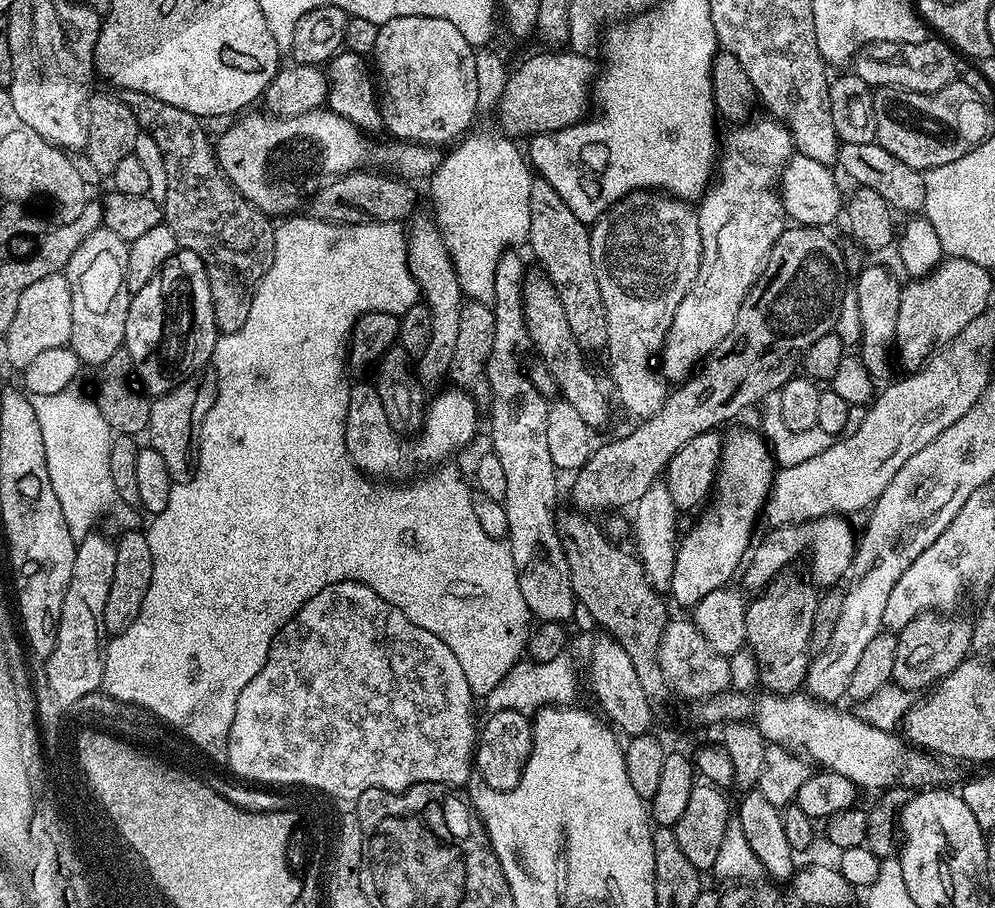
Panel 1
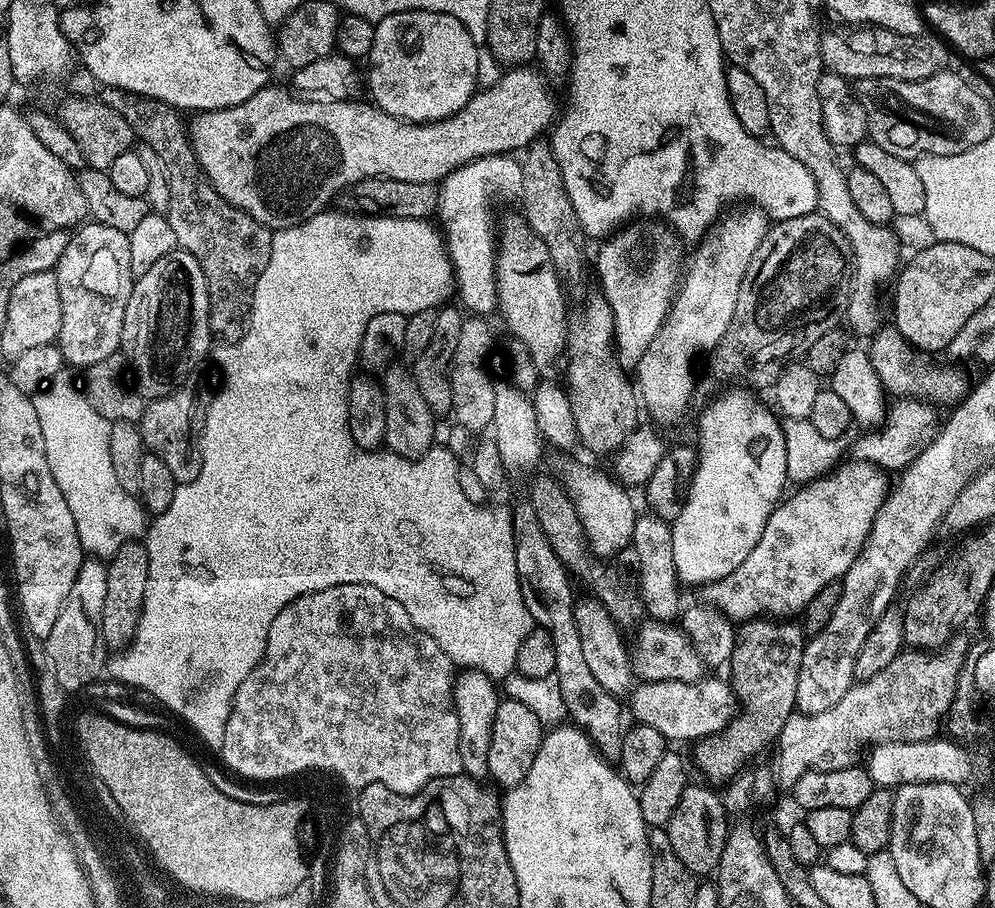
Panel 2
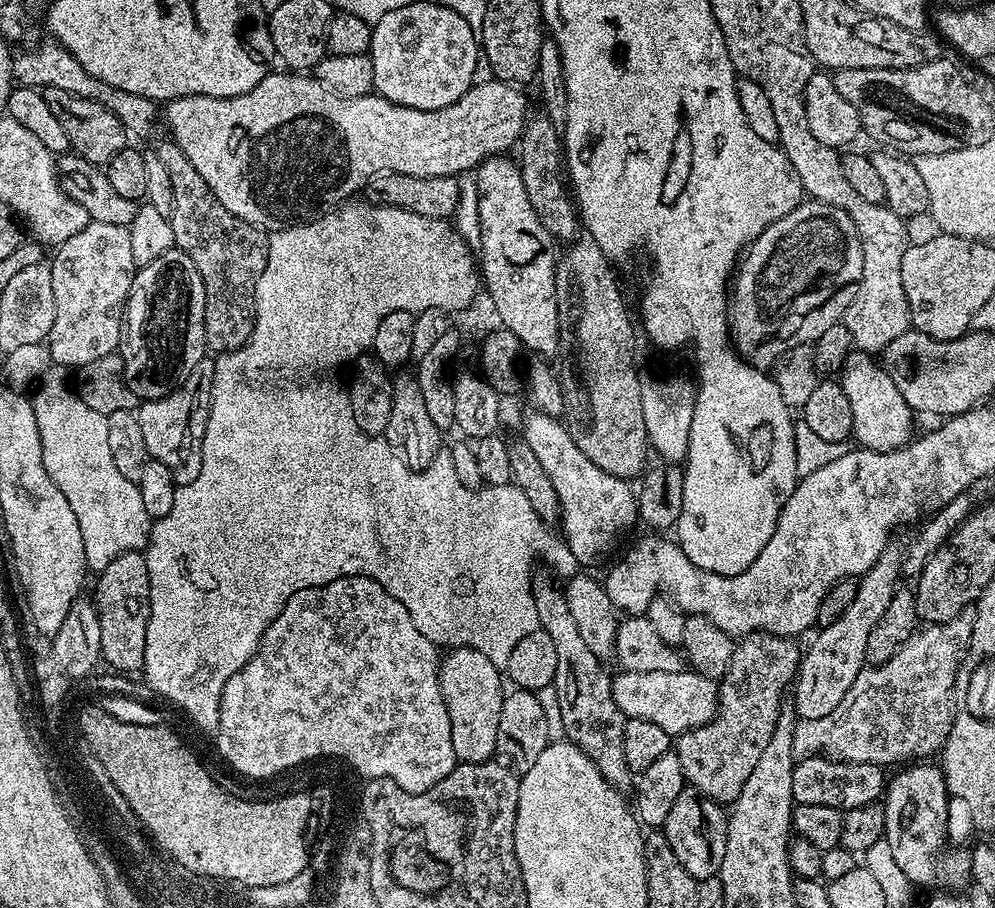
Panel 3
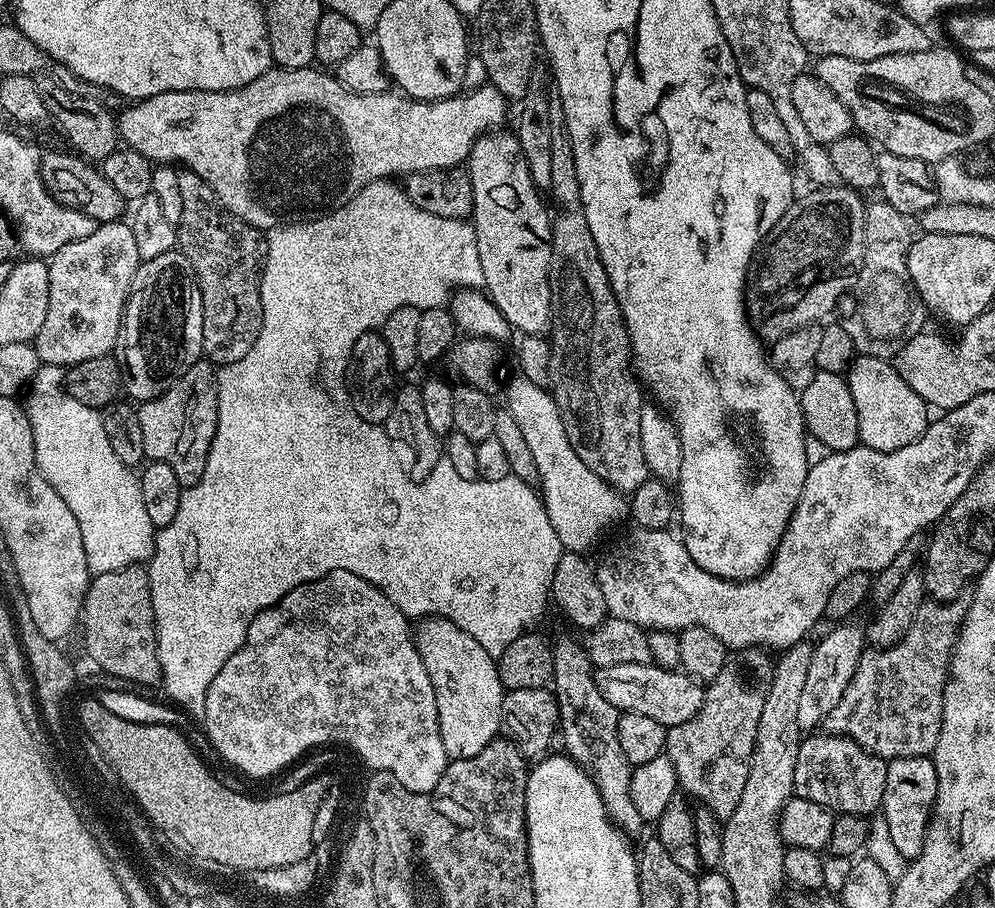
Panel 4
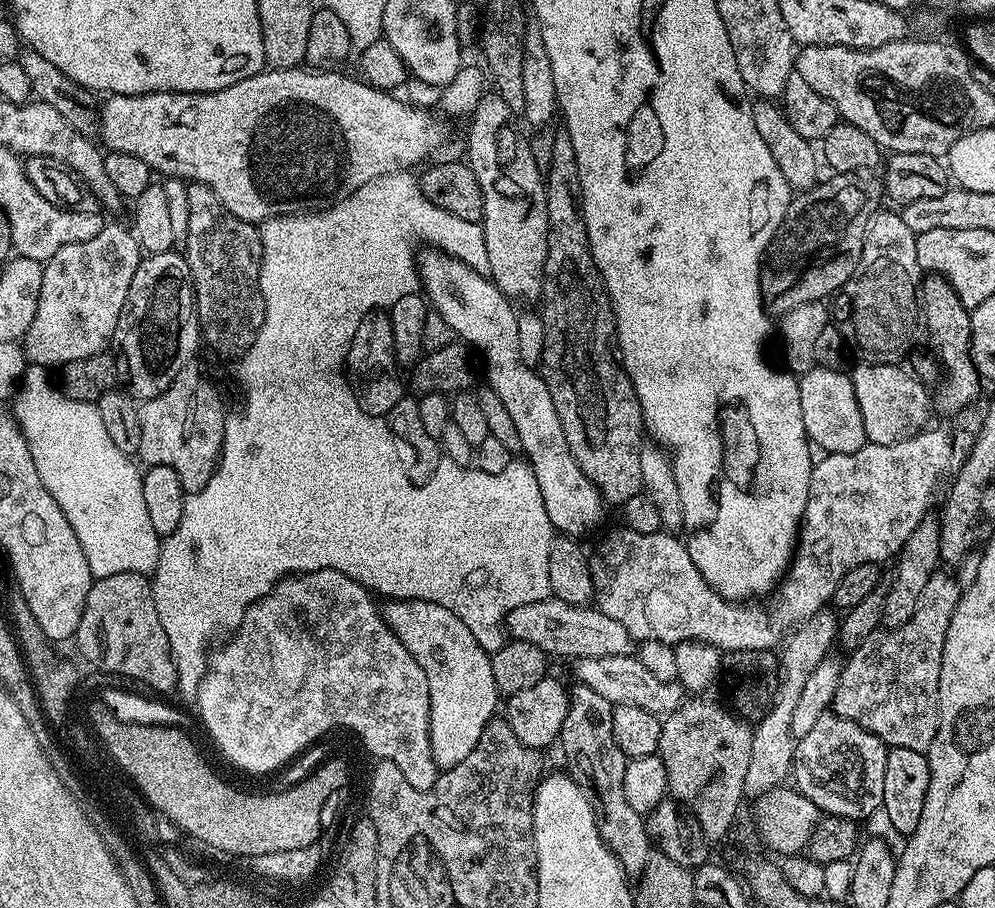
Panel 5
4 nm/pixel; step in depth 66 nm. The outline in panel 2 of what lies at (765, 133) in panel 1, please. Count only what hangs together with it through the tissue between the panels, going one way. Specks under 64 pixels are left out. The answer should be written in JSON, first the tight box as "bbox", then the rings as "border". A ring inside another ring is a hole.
{"bbox":[634,206,770,424],"border":[[[748,206],[745,212],[730,212],[717,220],[699,241],[700,249],[683,273],[668,317],[634,369],[643,411],[647,415],[649,412],[660,424],[676,424],[683,418],[696,392],[696,359],[703,352],[715,350],[726,334],[730,318],[734,318],[734,306],[738,306],[738,290],[742,278],[746,278],[750,258],[754,258],[754,250],[758,250],[770,227],[768,213],[759,207]]]}

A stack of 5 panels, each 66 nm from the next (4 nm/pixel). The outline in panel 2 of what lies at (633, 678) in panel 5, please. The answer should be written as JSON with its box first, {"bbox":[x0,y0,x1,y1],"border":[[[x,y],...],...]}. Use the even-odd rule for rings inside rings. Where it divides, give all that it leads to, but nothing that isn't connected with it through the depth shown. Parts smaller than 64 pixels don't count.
{"bbox":[630,676,740,742],"border":[[[706,676],[695,683],[641,681],[630,694],[632,717],[637,723],[654,727],[670,742],[689,740],[695,742],[712,736],[729,724],[740,708],[740,702],[729,681]]]}

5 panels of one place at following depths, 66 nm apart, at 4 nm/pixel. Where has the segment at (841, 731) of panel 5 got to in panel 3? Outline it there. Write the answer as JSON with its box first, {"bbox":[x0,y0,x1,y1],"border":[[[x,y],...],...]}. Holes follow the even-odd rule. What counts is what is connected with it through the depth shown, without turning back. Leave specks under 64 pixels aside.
{"bbox":[792,756,886,813],"border":[[[805,756],[795,761],[792,769],[792,798],[796,804],[830,806],[846,813],[852,808],[875,804],[886,791],[885,769],[878,764],[855,764],[849,760],[833,760],[831,756]]]}

